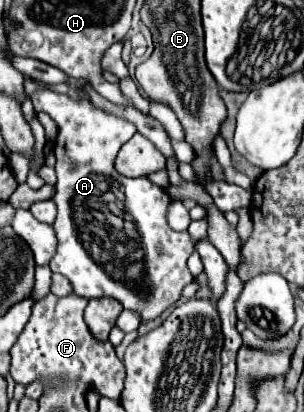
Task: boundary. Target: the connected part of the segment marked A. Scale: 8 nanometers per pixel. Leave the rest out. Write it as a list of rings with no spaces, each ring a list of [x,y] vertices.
[[[48,89],[36,91],[30,95],[30,99],[37,112],[48,113],[58,125],[58,141],[54,147],[58,183],[52,197],[58,207],[58,217],[52,225],[58,247],[50,261],[54,273],[64,275],[70,281],[74,293],[84,299],[118,299],[124,309],[136,311],[144,323],[160,317],[180,299],[182,287],[194,281],[186,267],[186,259],[194,253],[194,245],[186,231],[178,233],[168,227],[166,207],[172,199],[162,187],[150,183],[146,177],[128,179],[114,169],[116,153],[136,133],[136,125],[120,115],[112,115],[94,107],[90,95],[84,89],[78,89],[78,99]]]

